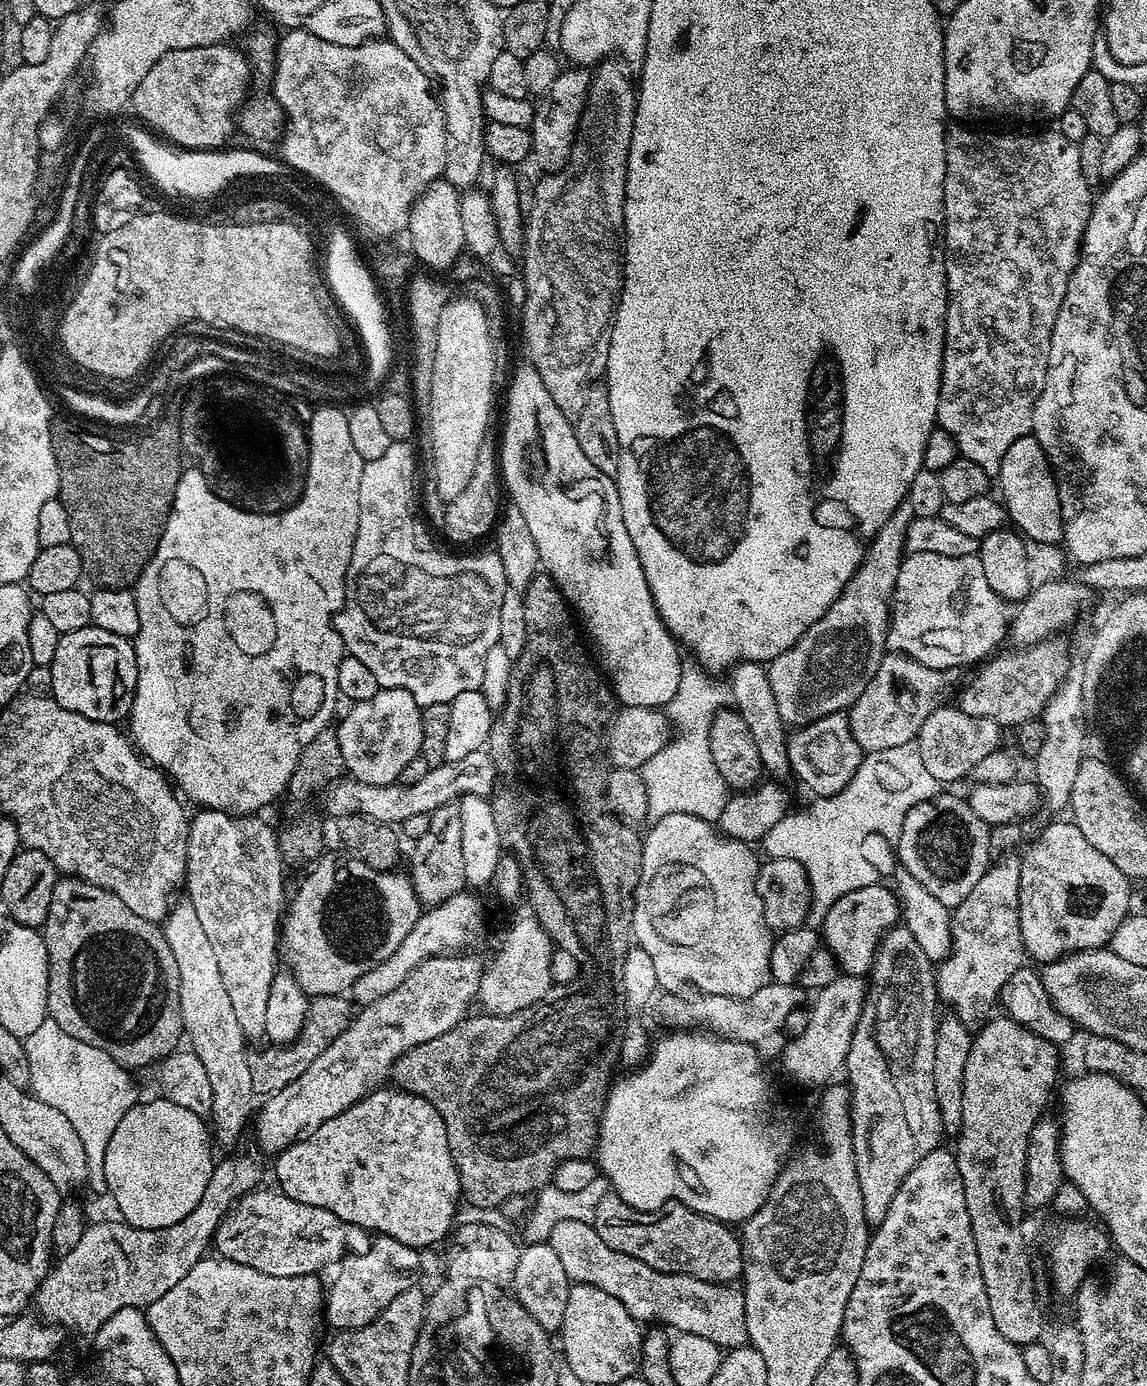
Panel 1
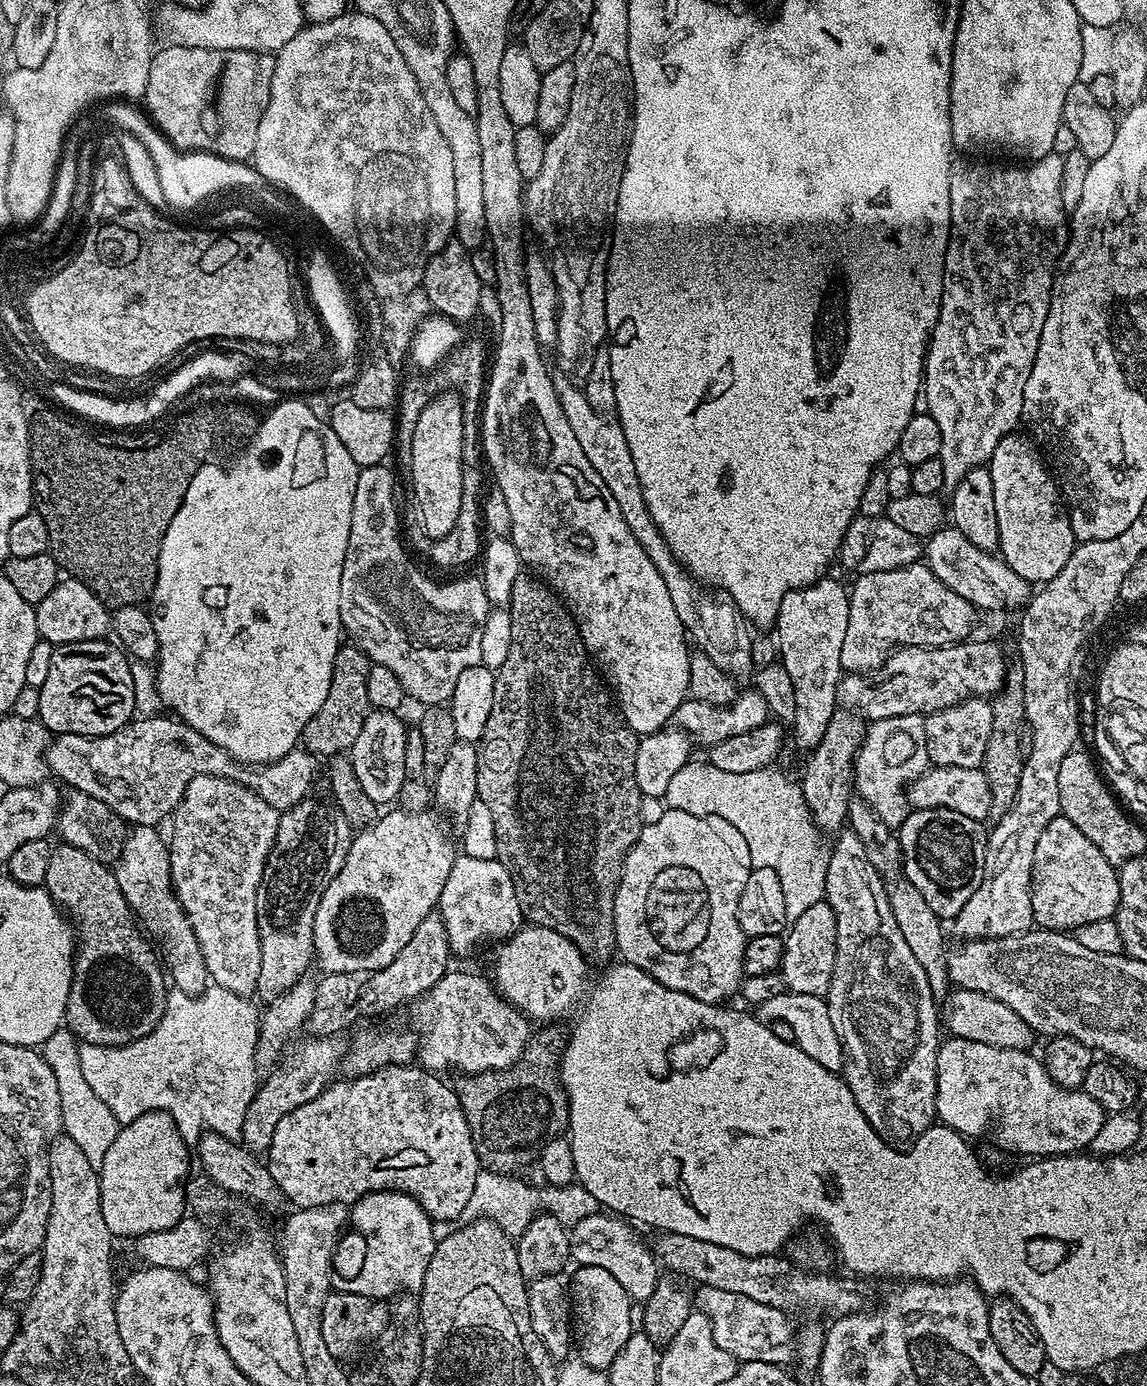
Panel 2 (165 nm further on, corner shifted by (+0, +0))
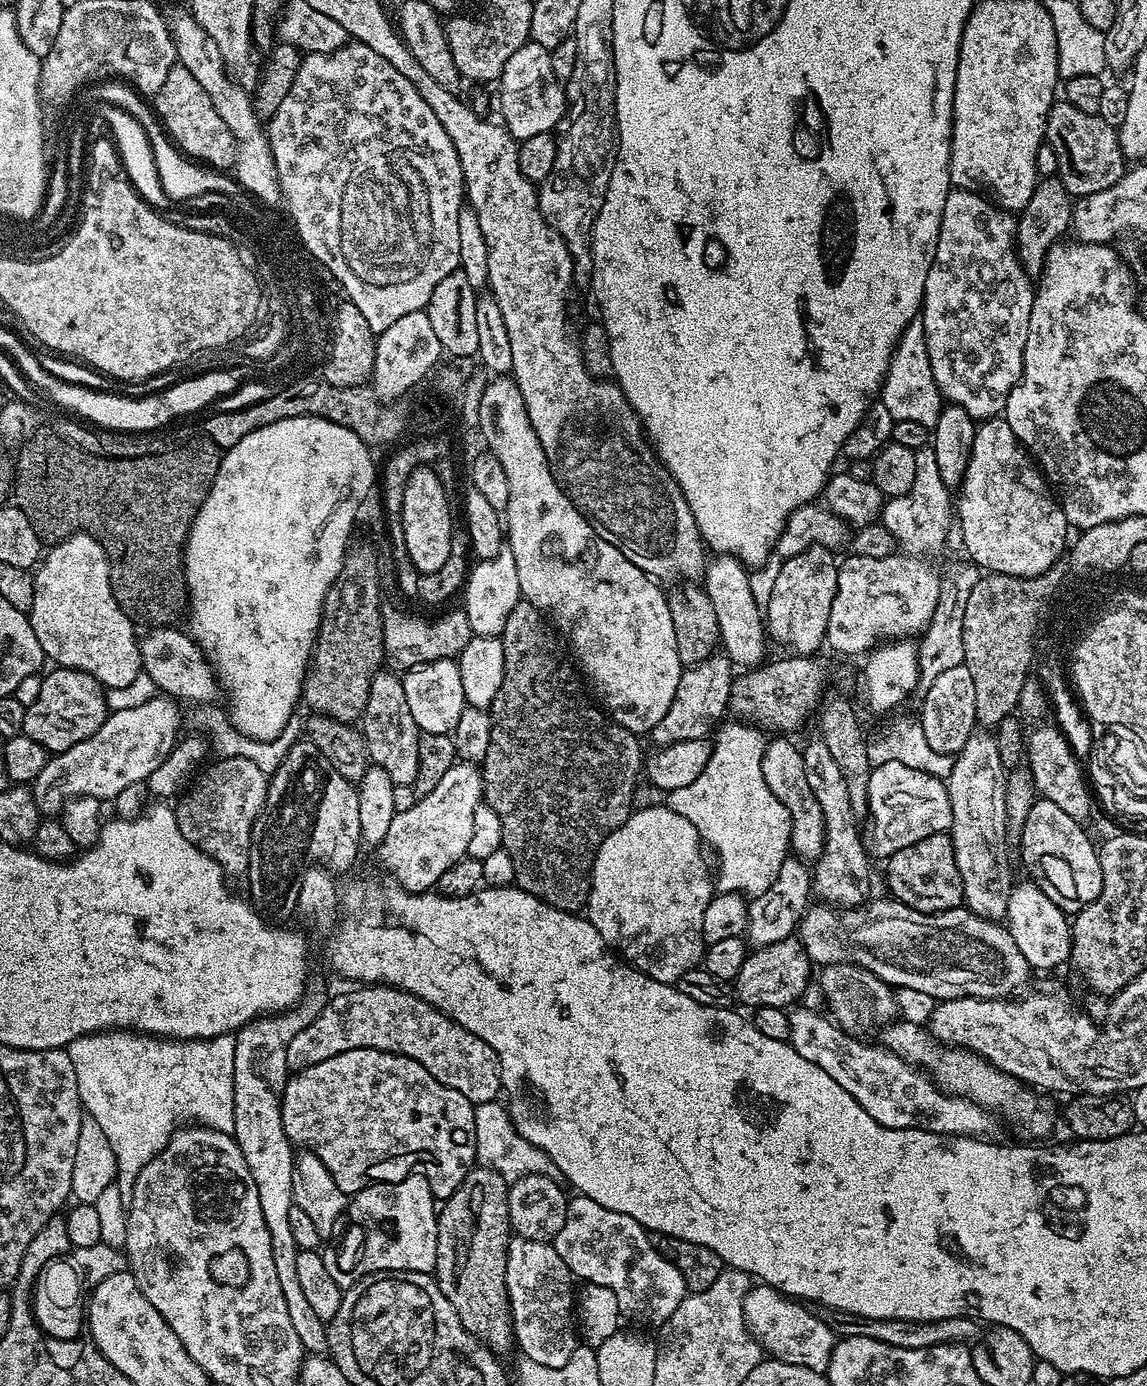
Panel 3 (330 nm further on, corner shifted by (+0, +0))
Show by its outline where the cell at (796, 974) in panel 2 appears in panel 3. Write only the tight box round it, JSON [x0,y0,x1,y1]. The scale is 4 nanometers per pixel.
[735,938,814,1010]

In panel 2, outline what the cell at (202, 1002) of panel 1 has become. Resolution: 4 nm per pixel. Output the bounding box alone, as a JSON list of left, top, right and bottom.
[114,824,210,996]

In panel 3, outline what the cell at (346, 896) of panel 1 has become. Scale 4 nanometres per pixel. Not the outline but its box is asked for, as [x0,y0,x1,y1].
[379,762,484,892]

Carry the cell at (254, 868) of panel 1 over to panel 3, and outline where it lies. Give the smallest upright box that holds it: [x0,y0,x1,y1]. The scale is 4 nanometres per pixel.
[174,757,269,874]

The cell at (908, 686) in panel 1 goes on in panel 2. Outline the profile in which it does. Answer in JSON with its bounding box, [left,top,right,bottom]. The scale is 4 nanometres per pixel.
[802,710,865,829]

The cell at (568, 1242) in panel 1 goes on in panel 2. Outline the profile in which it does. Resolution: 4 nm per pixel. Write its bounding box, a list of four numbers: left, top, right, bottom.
[694,1286,794,1365]

